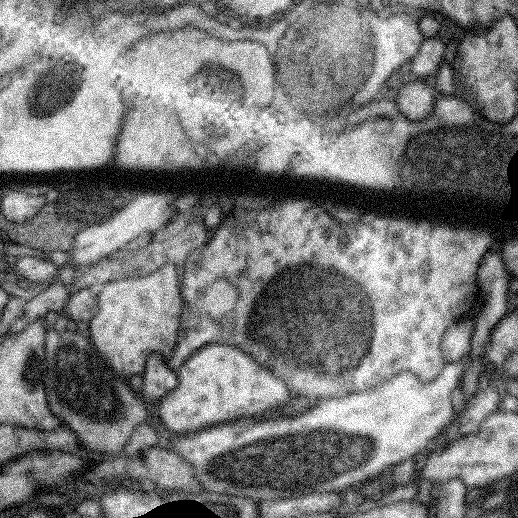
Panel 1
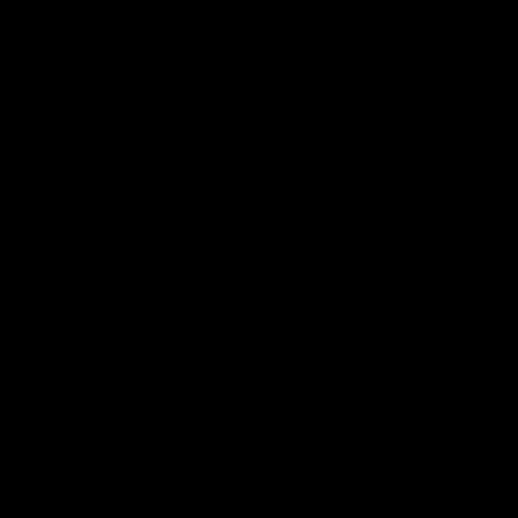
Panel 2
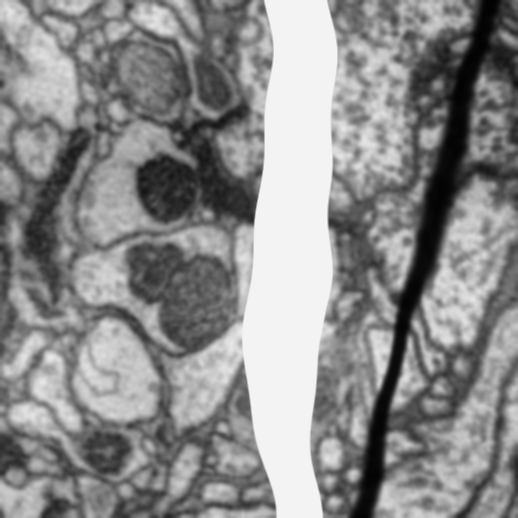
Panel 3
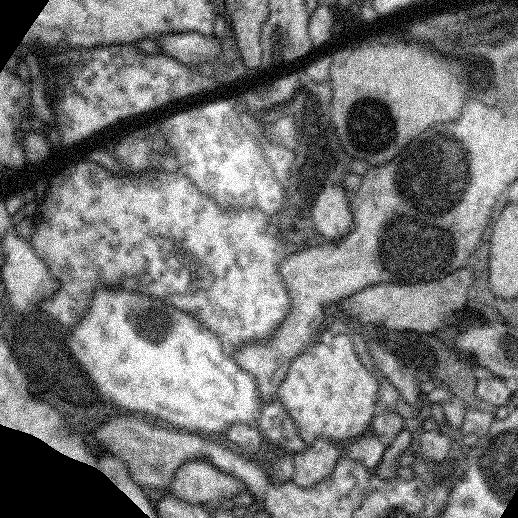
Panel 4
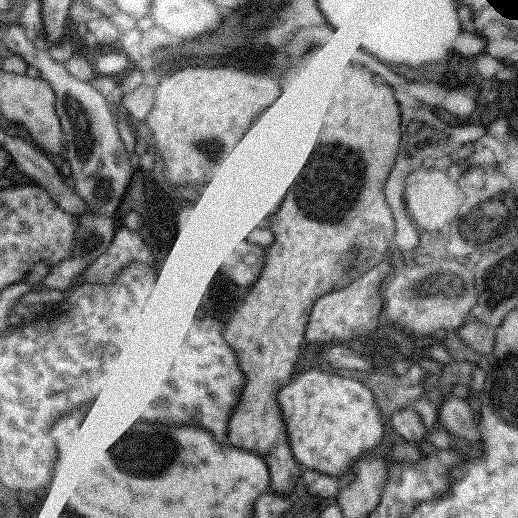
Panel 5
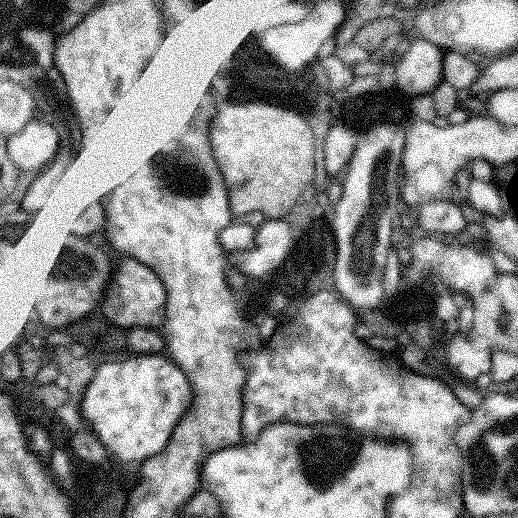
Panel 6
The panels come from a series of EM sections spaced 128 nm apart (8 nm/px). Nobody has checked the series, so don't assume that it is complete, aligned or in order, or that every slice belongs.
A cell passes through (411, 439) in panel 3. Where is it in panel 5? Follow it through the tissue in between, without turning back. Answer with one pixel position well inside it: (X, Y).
(427, 412)

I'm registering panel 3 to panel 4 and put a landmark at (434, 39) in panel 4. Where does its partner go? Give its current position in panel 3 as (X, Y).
(66, 167)

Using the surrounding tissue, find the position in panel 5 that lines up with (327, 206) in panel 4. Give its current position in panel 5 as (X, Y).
(247, 267)

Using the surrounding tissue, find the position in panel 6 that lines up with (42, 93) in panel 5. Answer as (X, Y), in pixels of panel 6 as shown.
(431, 138)

